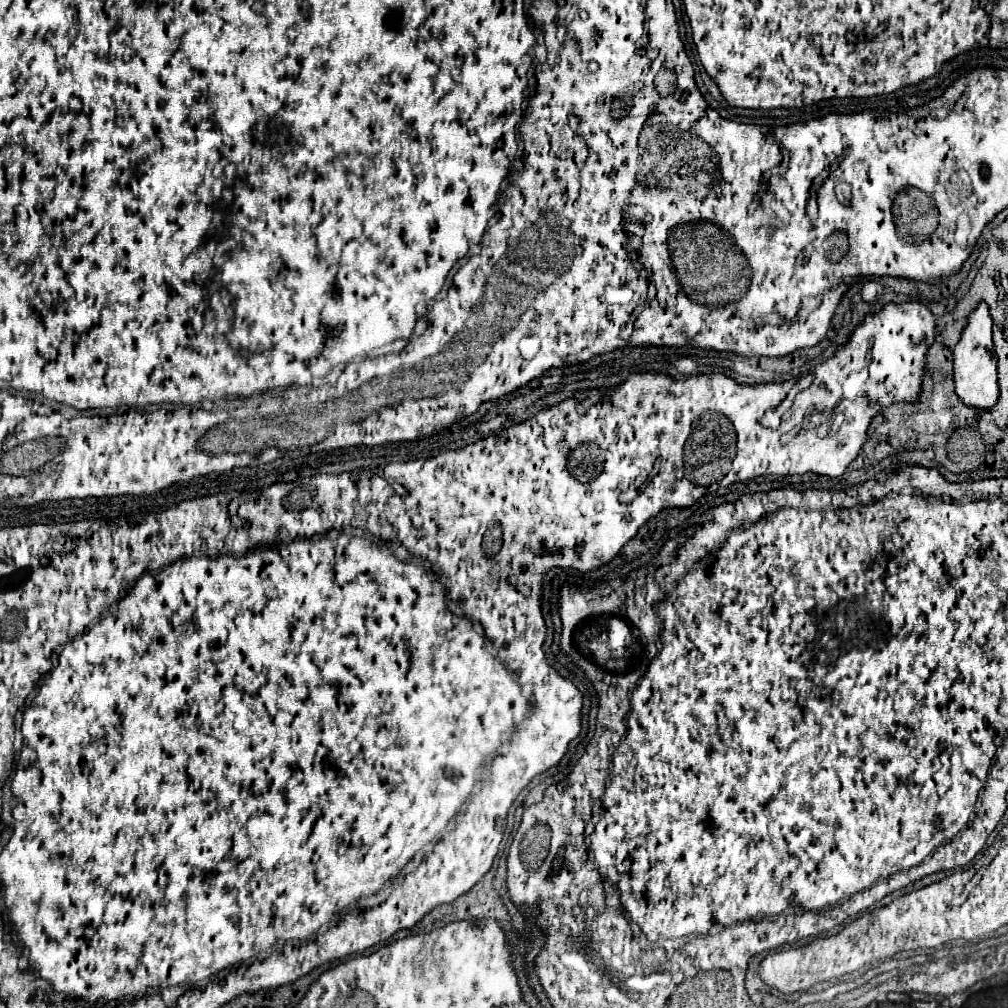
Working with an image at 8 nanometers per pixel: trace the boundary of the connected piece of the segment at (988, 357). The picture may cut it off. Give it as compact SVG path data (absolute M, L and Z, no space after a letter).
M977 303L977 307L967 315L967 323L953 351L953 377L955 377L955 393L963 399L965 405L991 409L999 397L997 385L997 355L991 339L991 315L985 303Z

